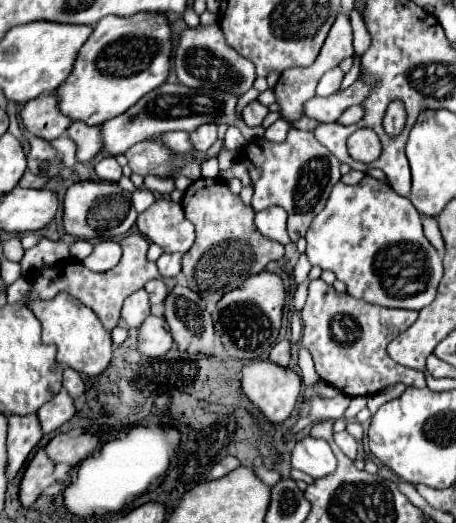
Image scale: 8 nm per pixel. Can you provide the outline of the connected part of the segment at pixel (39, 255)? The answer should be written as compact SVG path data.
M43 237L43 241L37 247L25 251L21 259L21 275L27 277L37 265L55 265L57 261L65 259L71 259L69 247L63 241L49 241Z

